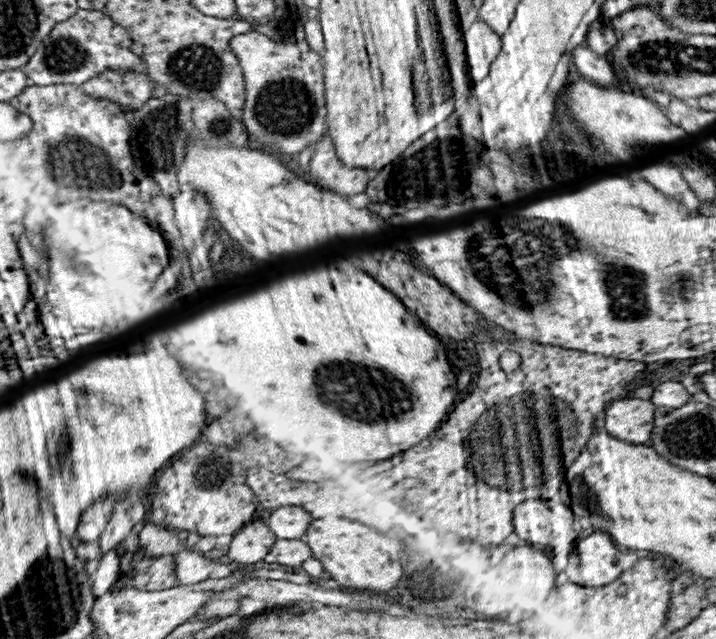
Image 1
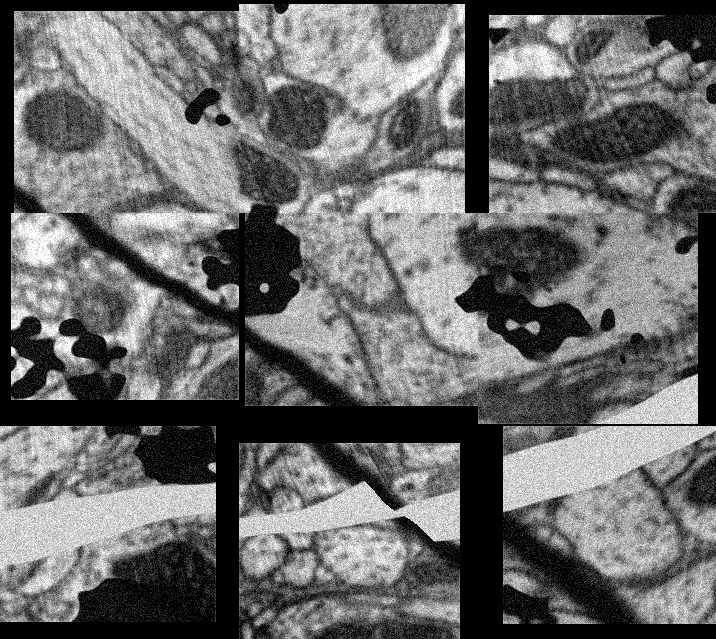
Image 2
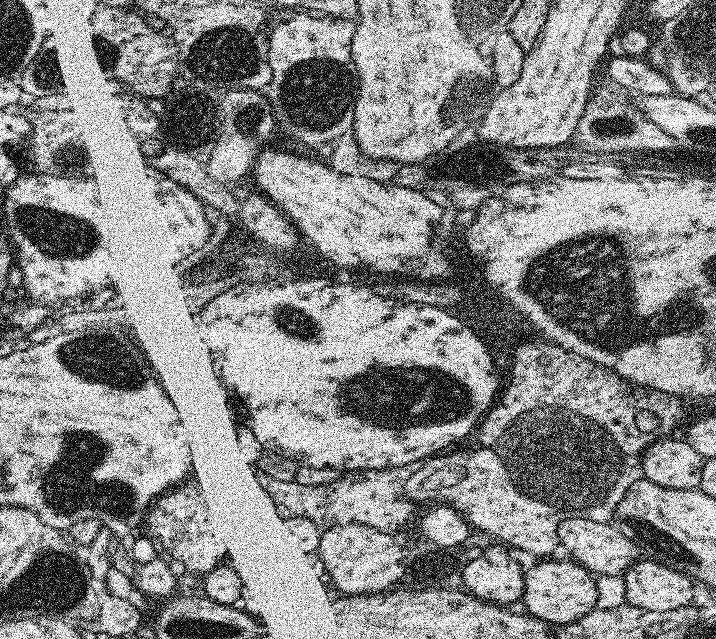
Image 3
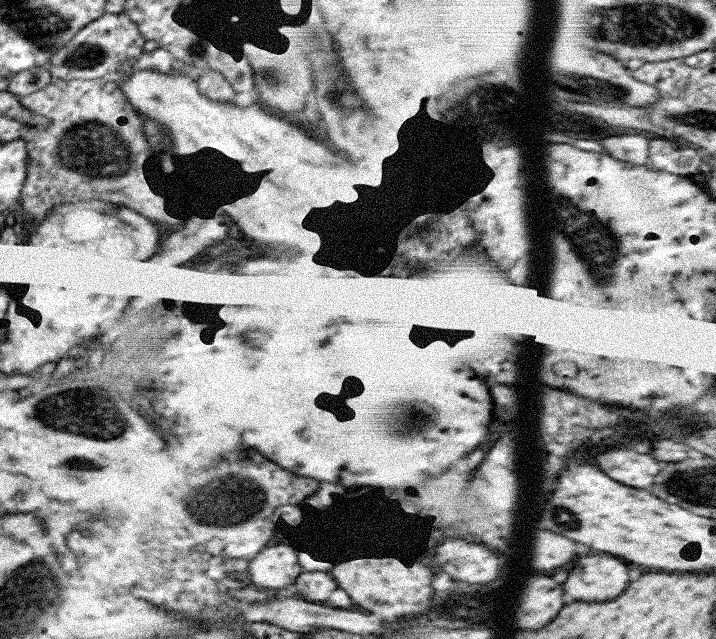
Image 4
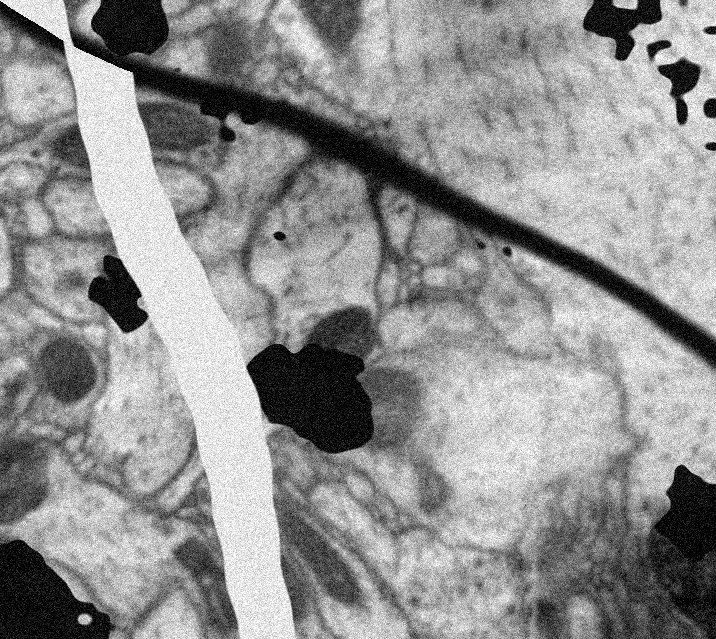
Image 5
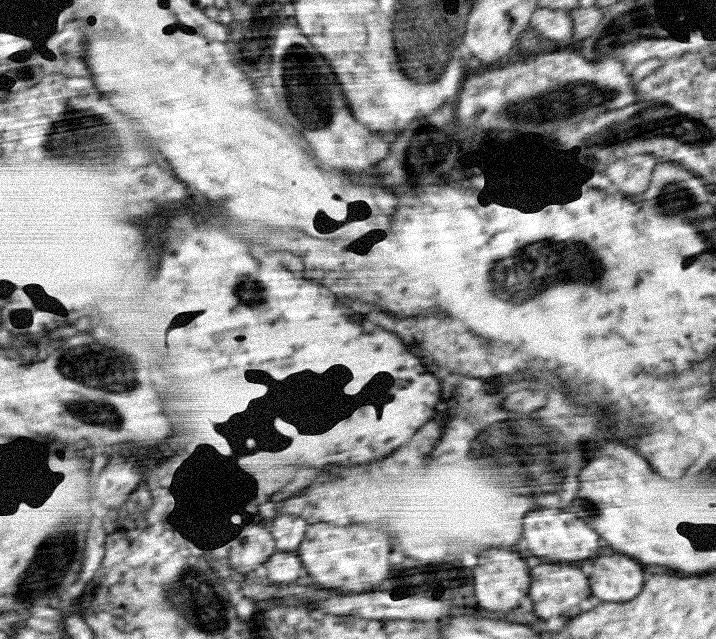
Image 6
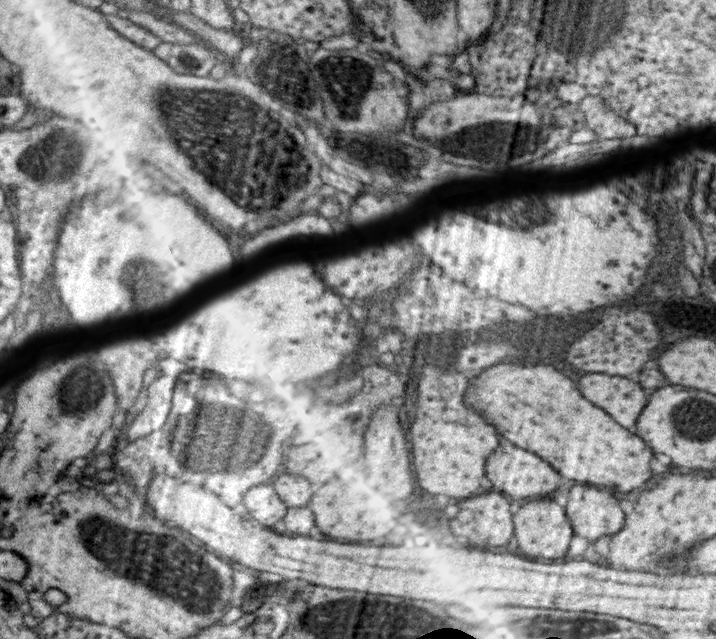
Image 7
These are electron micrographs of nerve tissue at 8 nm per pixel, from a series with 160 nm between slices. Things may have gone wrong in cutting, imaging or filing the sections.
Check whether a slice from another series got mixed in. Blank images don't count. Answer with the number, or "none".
5

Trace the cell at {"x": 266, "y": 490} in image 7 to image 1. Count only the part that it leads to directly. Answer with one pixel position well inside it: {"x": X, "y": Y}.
{"x": 253, "y": 542}

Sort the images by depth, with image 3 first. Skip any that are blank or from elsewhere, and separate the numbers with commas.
3, 1, 4, 6, 2, 7

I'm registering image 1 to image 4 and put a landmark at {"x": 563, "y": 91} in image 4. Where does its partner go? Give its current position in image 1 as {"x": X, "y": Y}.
{"x": 604, "y": 152}

